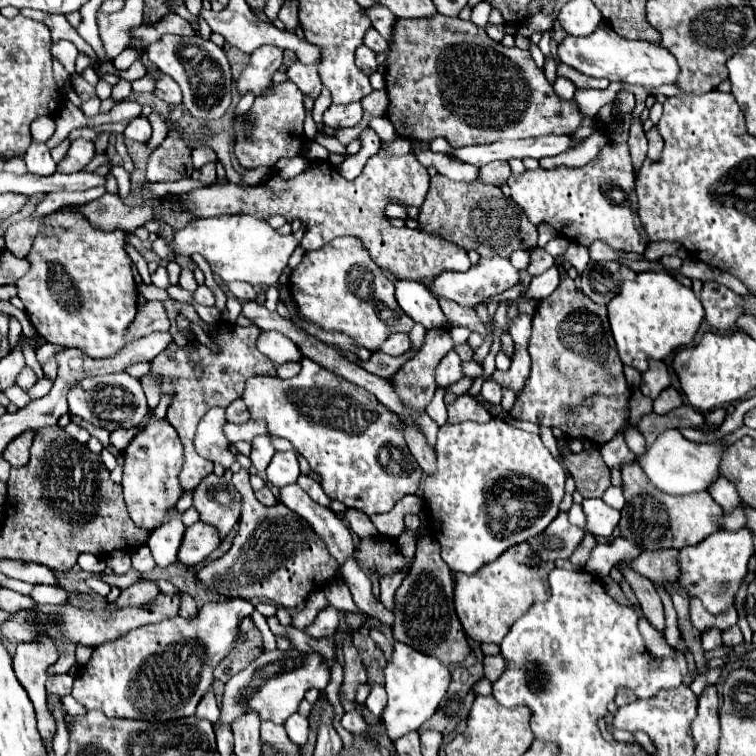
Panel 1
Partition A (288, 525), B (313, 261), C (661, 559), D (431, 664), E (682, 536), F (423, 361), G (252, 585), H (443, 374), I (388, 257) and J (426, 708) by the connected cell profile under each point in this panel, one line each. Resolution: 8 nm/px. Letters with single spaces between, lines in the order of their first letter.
A G
B
C
D J
E
F
H
I

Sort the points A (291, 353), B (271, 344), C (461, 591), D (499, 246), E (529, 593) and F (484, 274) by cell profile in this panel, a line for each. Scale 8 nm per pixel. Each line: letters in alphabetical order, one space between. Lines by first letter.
A B
C E
D
F

